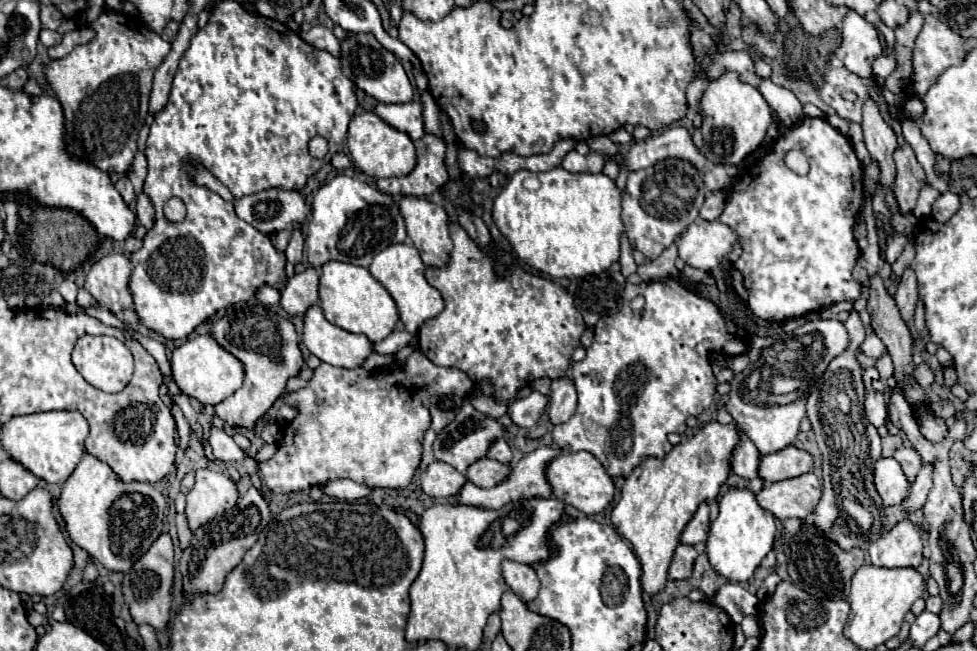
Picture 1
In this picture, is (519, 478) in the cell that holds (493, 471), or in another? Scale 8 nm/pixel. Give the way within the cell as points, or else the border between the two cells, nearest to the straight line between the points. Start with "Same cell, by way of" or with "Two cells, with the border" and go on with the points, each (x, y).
Two cells, with the border (468, 481), (481, 488), (494, 488), (507, 479), (507, 476), (511, 473), (511, 465)

